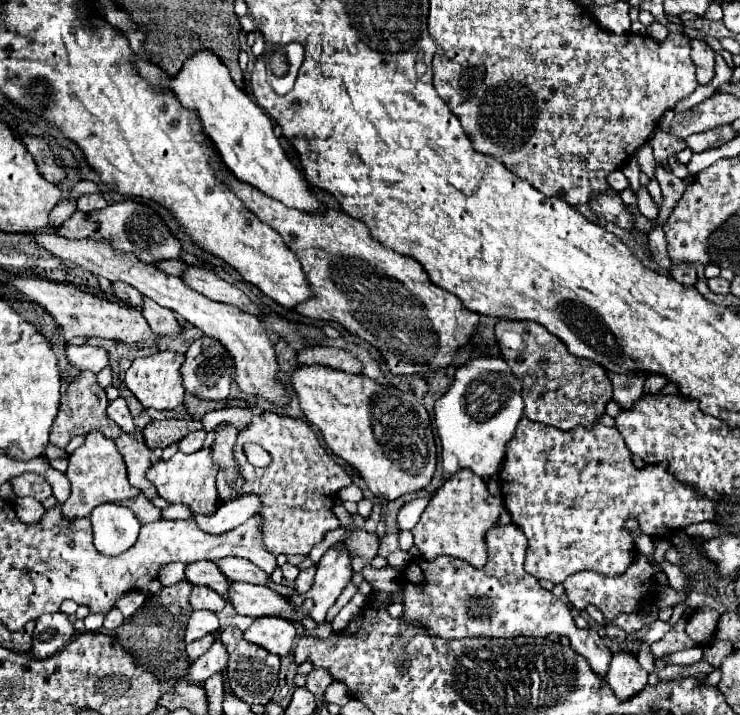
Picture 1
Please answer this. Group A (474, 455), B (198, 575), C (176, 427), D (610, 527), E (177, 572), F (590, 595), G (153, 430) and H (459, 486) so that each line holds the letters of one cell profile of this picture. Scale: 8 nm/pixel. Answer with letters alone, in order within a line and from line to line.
A
B
C G
D
E
F
H

